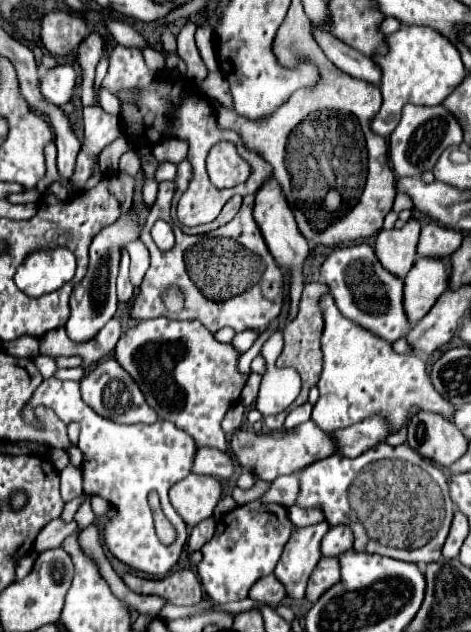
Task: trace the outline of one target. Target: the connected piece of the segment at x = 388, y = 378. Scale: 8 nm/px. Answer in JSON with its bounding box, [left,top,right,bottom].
[312,295,454,433]

